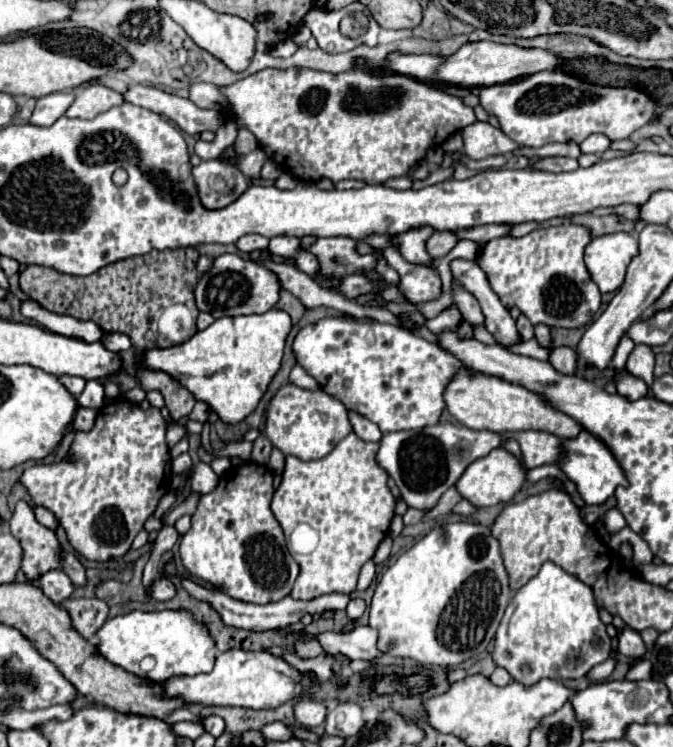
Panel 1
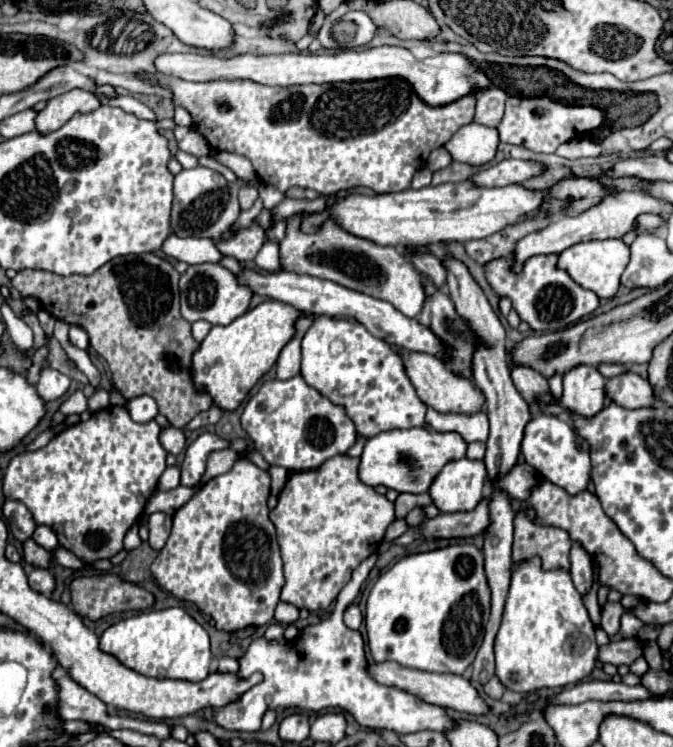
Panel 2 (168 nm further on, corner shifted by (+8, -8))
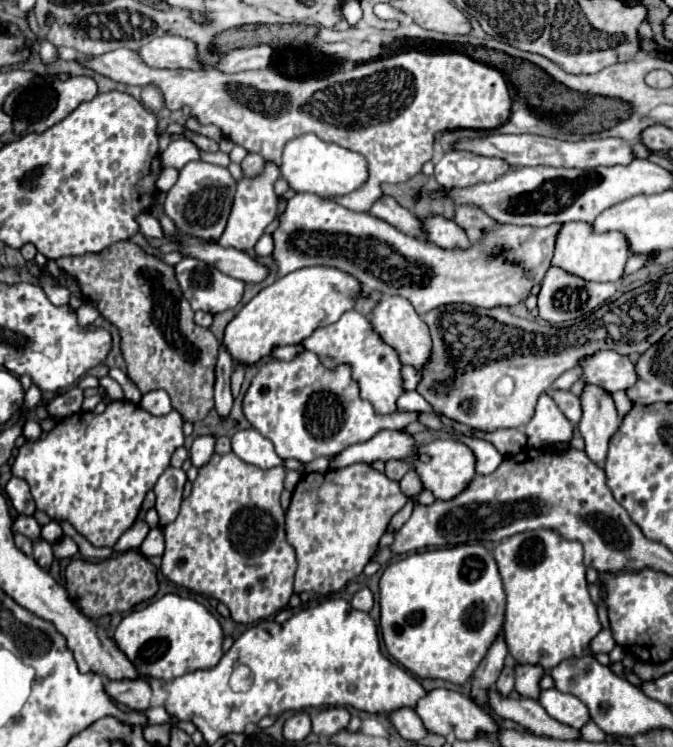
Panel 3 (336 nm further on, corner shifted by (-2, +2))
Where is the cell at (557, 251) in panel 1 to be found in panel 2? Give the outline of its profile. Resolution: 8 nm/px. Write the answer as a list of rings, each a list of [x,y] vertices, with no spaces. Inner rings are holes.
[[[556,254],[550,256],[534,256],[530,258],[520,274],[514,274],[510,270],[510,260],[498,258],[492,260],[486,270],[488,270],[488,282],[500,296],[508,296],[512,300],[514,310],[518,316],[530,324],[532,330],[536,332],[554,332],[568,328],[570,324],[578,322],[582,316],[592,314],[598,308],[600,298],[578,286],[564,270],[556,270]]]

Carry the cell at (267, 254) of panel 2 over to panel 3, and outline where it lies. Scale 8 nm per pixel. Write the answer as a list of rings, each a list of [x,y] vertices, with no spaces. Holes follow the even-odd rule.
[[[264,234],[264,238],[260,238],[260,242],[254,246],[258,256],[270,256],[274,252],[274,238],[272,234]]]

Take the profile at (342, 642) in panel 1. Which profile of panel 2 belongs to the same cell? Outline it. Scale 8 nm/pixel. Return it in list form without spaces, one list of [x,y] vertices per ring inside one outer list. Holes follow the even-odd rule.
[[[382,662],[382,664],[370,664],[368,666],[370,674],[386,686],[394,686],[398,690],[410,692],[420,696],[422,700],[442,706],[442,708],[450,708],[456,710],[460,714],[472,714],[472,716],[486,716],[490,712],[488,704],[484,702],[484,698],[480,696],[480,692],[474,688],[474,684],[466,678],[466,676],[458,676],[458,674],[436,674],[436,672],[420,672],[420,670],[410,670],[410,668],[402,668],[394,662]]]

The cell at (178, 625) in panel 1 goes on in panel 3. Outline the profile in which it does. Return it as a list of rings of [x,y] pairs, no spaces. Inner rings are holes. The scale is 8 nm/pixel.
[[[166,594],[142,610],[130,612],[118,624],[114,640],[142,674],[162,682],[170,682],[194,670],[214,668],[224,654],[220,622],[196,600],[176,594]]]

